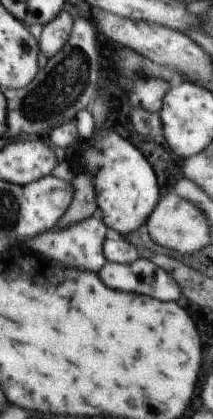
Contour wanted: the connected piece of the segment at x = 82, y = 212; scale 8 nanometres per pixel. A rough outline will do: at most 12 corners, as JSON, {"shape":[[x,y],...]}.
{"shape":[[93,176],[72,180],[73,199],[55,228],[85,221],[99,208]]}

